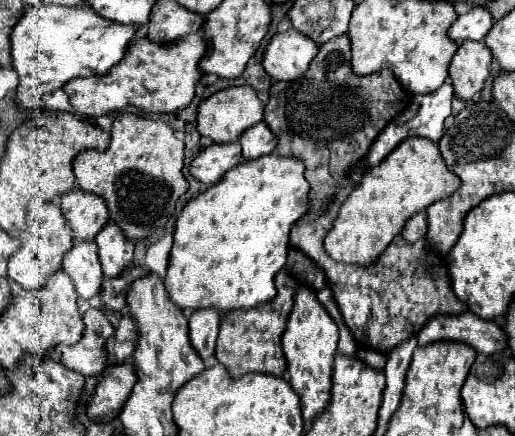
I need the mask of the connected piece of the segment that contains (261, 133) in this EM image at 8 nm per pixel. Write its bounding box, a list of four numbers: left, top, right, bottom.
[239,121,277,161]

